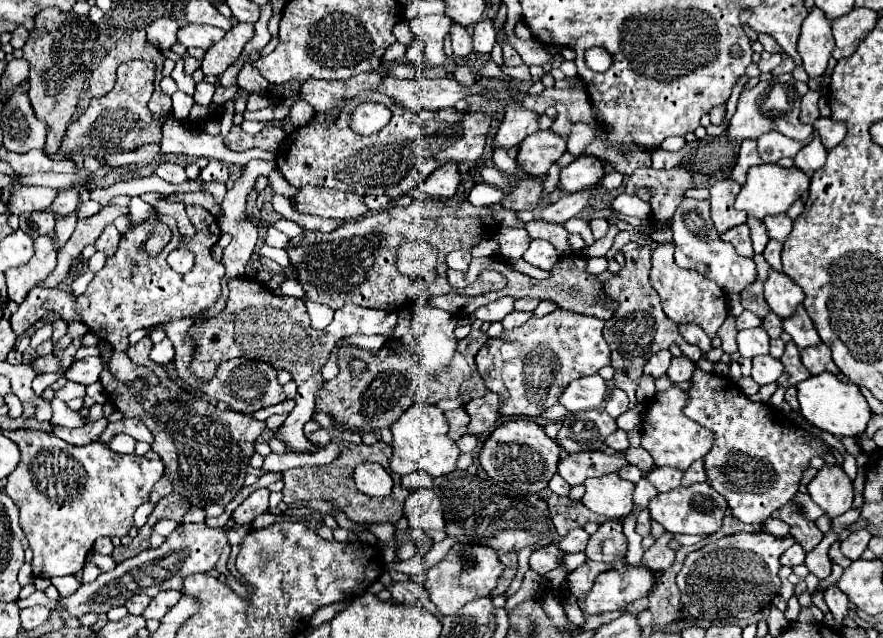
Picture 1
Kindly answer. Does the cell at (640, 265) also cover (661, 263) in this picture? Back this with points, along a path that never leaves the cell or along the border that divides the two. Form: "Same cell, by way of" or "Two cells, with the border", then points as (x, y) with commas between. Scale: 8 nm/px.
Two cells, with the border (653, 252), (651, 256), (650, 283), (660, 296), (664, 313), (674, 323), (677, 323), (679, 326)

